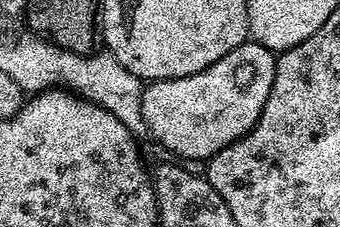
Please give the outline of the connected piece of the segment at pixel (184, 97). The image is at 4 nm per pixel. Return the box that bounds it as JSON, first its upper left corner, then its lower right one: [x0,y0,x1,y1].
[142,39,275,163]

